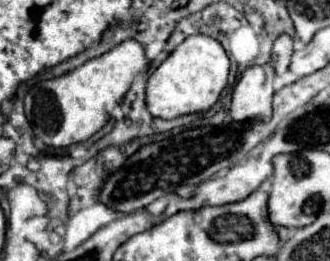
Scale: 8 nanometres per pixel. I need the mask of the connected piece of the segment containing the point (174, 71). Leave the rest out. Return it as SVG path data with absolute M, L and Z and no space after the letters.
M192 35L180 43L146 83L146 105L154 117L176 119L180 115L208 111L228 83L230 59L224 47L208 35Z

